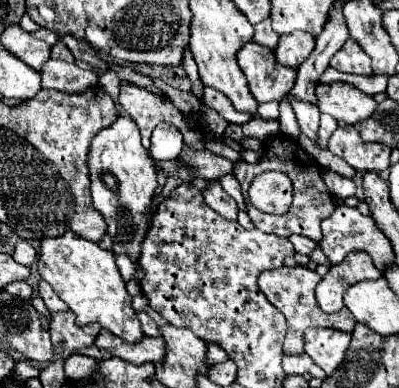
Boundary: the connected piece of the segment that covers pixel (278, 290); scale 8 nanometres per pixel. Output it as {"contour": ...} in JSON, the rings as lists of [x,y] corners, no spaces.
{"contour":[[[281,266],[277,270],[265,270],[259,274],[259,288],[267,296],[267,300],[285,316],[287,320],[287,336],[283,342],[285,354],[303,354],[303,336],[307,328],[333,328],[339,332],[353,332],[355,318],[349,314],[347,308],[343,308],[339,314],[325,314],[319,310],[315,302],[315,286],[321,280],[321,276],[315,270],[309,270],[305,266]]]}

